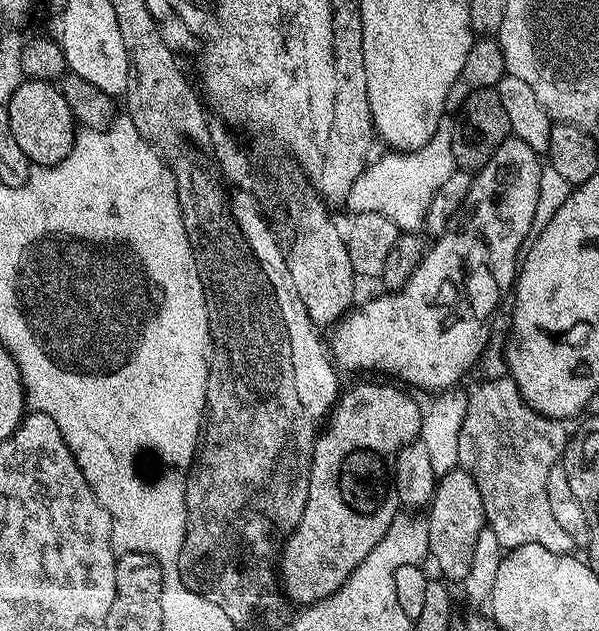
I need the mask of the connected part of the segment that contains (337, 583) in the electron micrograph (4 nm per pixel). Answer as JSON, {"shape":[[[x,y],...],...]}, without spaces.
{"shape":[[[384,382],[388,384],[356,384],[352,389],[341,391],[340,399],[333,406],[332,411],[326,417],[324,429],[319,429],[318,435],[315,437],[312,445],[312,465],[310,466],[310,490],[308,491],[308,501],[306,502],[306,510],[300,519],[300,525],[289,534],[283,541],[282,547],[278,552],[278,580],[282,585],[282,592],[285,597],[288,596],[294,603],[300,604],[296,606],[307,606],[317,604],[322,598],[326,598],[330,594],[334,594],[346,582],[346,578],[350,578],[350,574],[354,574],[356,567],[366,558],[366,554],[370,554],[370,550],[374,550],[374,546],[378,546],[378,542],[382,542],[382,538],[386,534],[386,530],[390,530],[390,526],[397,518],[401,511],[402,505],[398,494],[396,493],[396,459],[401,450],[407,444],[413,443],[420,435],[420,417],[422,415],[421,405],[416,405],[406,393],[403,387],[397,386],[392,382]]]}

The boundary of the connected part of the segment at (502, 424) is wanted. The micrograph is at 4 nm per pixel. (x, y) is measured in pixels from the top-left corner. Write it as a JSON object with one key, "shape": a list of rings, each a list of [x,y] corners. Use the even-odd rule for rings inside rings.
{"shape":[[[501,374],[497,380],[488,380],[476,389],[471,389],[466,418],[462,418],[462,434],[458,434],[459,467],[470,473],[474,482],[478,482],[486,526],[494,530],[498,542],[506,550],[533,544],[546,546],[546,550],[554,550],[554,554],[563,556],[573,551],[570,534],[566,534],[566,530],[562,530],[562,525],[554,519],[550,502],[546,499],[546,478],[550,478],[550,470],[561,463],[570,439],[568,427],[565,421],[544,416],[530,407],[512,377],[507,374]]]}

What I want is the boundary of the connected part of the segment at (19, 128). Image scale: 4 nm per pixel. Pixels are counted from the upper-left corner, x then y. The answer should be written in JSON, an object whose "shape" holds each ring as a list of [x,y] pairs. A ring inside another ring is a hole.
{"shape":[[[24,78],[6,107],[10,118],[10,134],[14,134],[29,165],[53,168],[70,154],[78,125],[70,114],[70,106],[66,106],[66,98],[55,83]]]}

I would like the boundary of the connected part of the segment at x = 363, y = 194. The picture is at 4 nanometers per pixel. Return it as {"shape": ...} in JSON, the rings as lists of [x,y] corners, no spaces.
{"shape":[[[446,114],[438,122],[438,130],[434,138],[426,142],[426,146],[413,152],[388,150],[381,160],[373,159],[350,190],[346,201],[349,213],[380,212],[386,218],[390,218],[401,232],[419,233],[424,228],[424,220],[428,217],[430,202],[434,194],[438,194],[438,186],[442,186],[442,182],[446,182],[446,178],[450,178],[454,171],[453,134],[453,117]]]}

